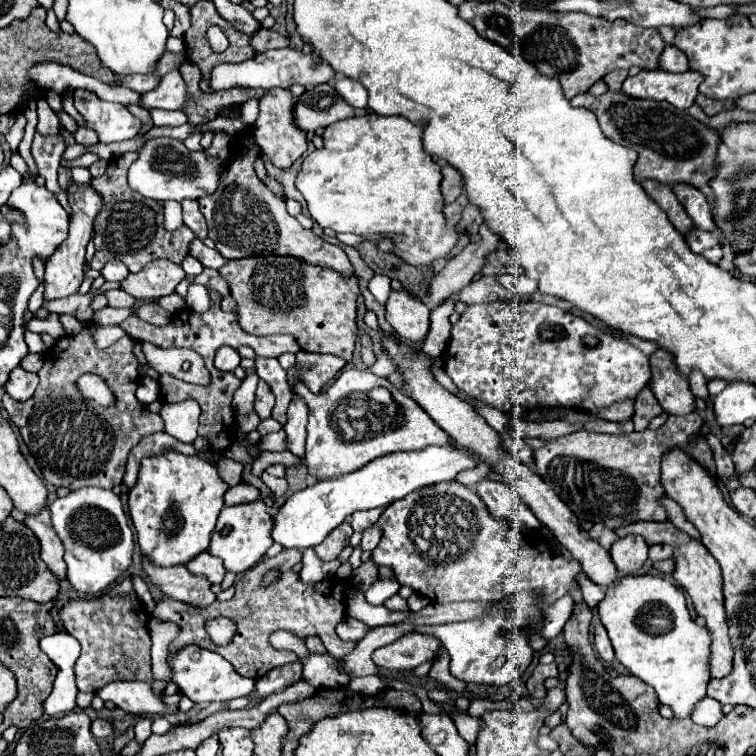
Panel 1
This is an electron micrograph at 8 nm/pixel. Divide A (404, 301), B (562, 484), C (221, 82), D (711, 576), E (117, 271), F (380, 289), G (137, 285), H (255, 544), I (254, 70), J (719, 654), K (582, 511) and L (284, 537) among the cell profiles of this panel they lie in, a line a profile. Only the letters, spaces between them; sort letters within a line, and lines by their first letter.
A
B K
C I
D J
E
F
G
H
L

